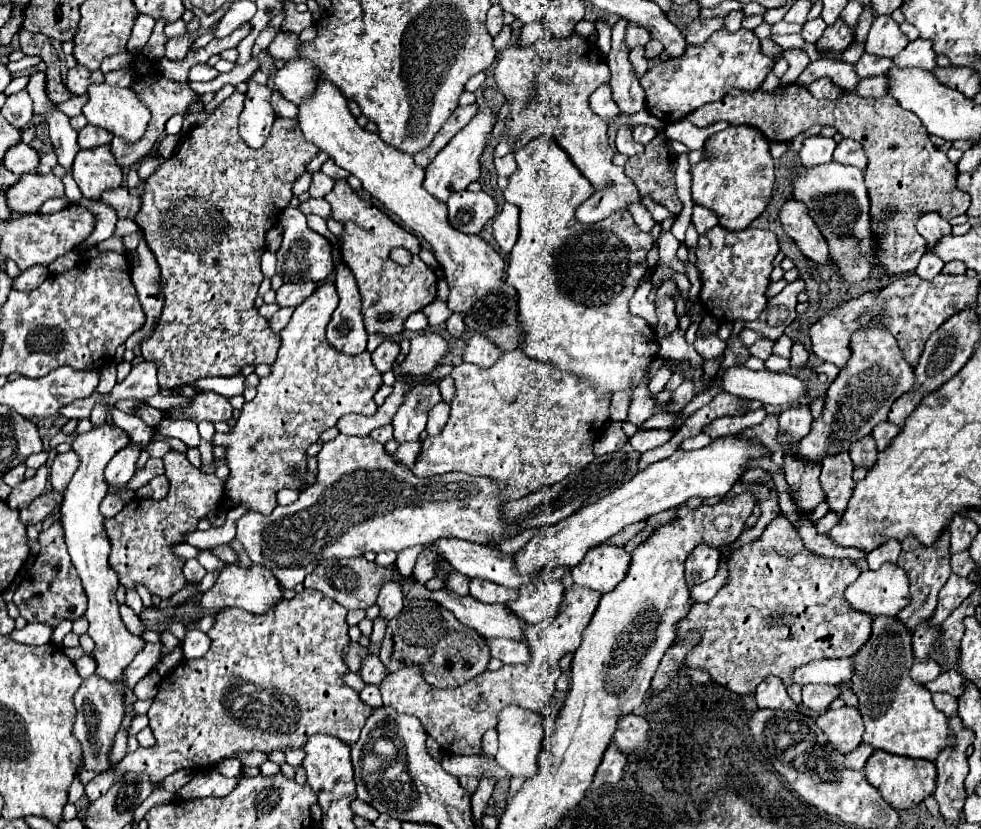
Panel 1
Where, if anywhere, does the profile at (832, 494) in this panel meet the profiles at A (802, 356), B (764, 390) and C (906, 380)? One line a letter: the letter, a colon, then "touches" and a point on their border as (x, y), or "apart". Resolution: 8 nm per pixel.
A: apart
B: apart
C: touches (834, 455)

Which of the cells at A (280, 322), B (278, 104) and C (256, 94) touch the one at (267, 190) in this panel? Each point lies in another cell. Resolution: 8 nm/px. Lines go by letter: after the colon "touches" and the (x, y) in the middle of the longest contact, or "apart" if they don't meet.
A: touches (272, 328)
B: touches (285, 116)
C: touches (239, 133)

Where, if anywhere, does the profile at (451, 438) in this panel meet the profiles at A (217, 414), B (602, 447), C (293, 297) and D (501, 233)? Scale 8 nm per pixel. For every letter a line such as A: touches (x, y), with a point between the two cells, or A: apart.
A: apart
B: touches (593, 444)
C: apart
D: apart

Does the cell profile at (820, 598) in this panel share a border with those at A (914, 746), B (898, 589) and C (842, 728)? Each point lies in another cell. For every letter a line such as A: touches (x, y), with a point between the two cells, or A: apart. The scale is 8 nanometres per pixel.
A: touches (866, 640)
B: touches (850, 603)
C: apart

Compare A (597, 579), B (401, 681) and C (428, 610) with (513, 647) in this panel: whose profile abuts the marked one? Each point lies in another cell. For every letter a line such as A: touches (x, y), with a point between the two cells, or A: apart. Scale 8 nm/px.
A: apart
B: touches (521, 663)
C: touches (488, 647)

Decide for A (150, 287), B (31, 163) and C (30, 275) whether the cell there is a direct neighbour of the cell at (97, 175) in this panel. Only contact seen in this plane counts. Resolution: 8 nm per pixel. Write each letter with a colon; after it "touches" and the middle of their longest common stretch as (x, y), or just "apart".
A: apart
B: apart
C: apart

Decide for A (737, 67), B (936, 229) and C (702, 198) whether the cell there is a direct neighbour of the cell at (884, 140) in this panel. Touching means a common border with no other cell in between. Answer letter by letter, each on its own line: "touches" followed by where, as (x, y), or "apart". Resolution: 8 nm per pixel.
A: touches (722, 97)
B: touches (916, 220)
C: touches (754, 127)

